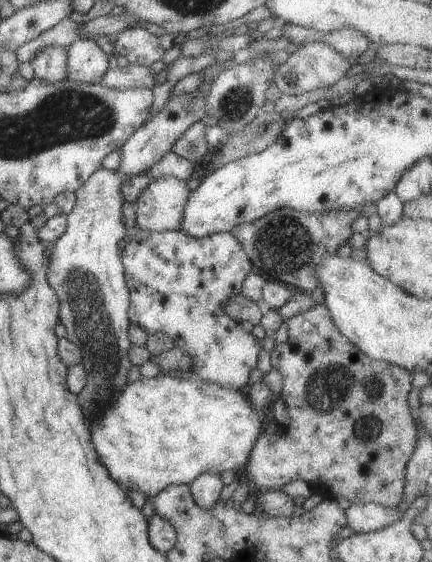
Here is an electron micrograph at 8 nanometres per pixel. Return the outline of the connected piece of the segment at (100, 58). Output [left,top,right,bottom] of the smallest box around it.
[67,38,109,84]

